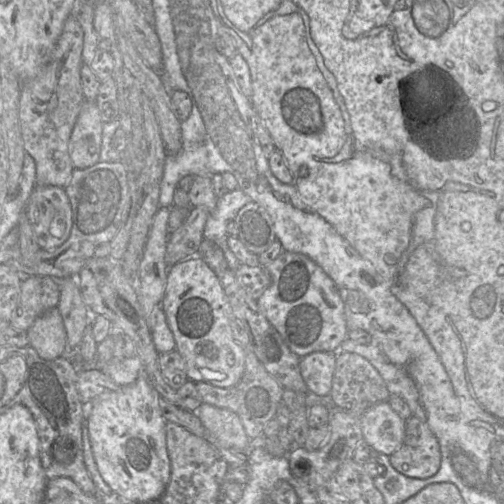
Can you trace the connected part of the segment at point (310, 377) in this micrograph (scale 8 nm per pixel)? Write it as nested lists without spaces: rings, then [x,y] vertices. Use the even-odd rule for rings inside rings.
[[[312,352],[300,360],[300,373],[309,392],[329,398],[336,363],[335,352]]]

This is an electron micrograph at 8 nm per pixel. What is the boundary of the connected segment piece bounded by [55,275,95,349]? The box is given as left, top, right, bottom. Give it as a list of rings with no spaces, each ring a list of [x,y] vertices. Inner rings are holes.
[[[77,275],[55,280],[61,290],[56,309],[63,319],[67,334],[67,349],[77,348],[95,314],[83,301]]]

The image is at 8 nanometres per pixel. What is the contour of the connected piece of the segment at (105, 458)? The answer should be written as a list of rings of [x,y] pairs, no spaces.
[[[140,376],[128,386],[97,397],[88,416],[88,433],[99,473],[112,491],[137,503],[151,502],[164,493],[171,463],[166,445],[166,419],[153,386]]]

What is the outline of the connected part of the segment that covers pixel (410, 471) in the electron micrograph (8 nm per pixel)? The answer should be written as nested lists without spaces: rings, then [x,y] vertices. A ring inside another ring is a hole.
[[[411,416],[406,420],[404,439],[389,460],[405,476],[429,478],[441,465],[439,442],[426,423]]]

